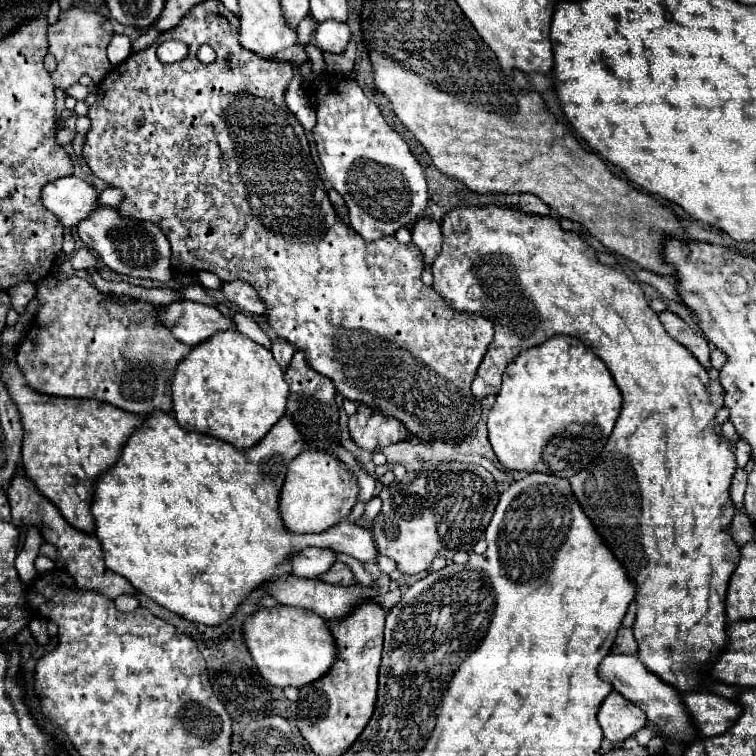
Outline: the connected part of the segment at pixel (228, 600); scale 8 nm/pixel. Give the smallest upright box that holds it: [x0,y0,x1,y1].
[91,412,377,626]

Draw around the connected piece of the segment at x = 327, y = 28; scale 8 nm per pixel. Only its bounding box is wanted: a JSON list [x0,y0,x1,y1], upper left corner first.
[315,20,349,54]

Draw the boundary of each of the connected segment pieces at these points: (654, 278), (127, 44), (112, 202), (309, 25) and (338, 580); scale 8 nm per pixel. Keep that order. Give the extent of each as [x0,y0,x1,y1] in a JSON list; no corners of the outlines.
[[635,270,682,303],[107,32,131,66],[99,188,123,208],[297,16,315,46],[319,562,355,586]]

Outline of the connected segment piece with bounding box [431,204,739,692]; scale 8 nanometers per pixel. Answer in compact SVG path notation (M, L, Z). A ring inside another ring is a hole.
M461 206L461 208L453 208L443 216L441 222L441 232L443 232L443 248L437 256L437 260L431 266L433 272L433 288L445 298L449 300L449 304L460 312L483 312L489 314L489 320L495 324L495 340L491 342L479 370L477 376L471 384L471 392L477 400L487 398L489 394L497 394L499 386L501 386L501 376L505 372L505 368L509 366L509 362L519 356L523 350L533 348L543 344L547 338L555 336L555 334L567 334L567 336L575 336L579 338L583 344L587 344L609 368L609 372L615 378L615 384L619 386L621 394L623 394L623 408L621 414L617 418L617 424L603 448L603 452L599 454L599 458L595 460L595 466L589 466L587 470L581 470L577 474L573 474L569 478L571 490L579 502L579 506L583 508L583 512L587 514L587 518L593 522L595 530L599 532L599 536L603 538L603 542L611 548L611 552L615 554L615 558L621 562L621 566L625 568L627 576L633 580L637 594L635 594L635 602L637 602L637 620L633 626L635 632L635 640L639 644L639 652L637 658L647 666L647 670L651 670L653 674L657 674L661 680L665 680L667 684L675 686L679 692L689 692L695 686L701 686L707 682L707 672L709 670L709 662L713 662L713 658L719 654L719 650L727 644L727 634L725 634L725 590L731 578L731 572L735 570L735 564L739 562L739 548L737 544L731 540L729 534L729 526L731 526L731 518L735 514L735 508L729 500L729 484L731 478L735 474L735 454L731 444L721 436L721 426L715 426L715 414L723 408L723 386L717 380L711 380L707 376L707 370L695 360L695 356L691 356L691 352L687 352L687 348L683 348L679 342L675 342L663 328L663 324L659 322L657 314L649 308L643 290L639 288L639 284L631 282L621 270L615 270L611 266L605 266L597 260L593 248L589 248L575 232L563 230L561 222L553 216L533 216L527 212L521 212L521 208L511 208L511 206Z

